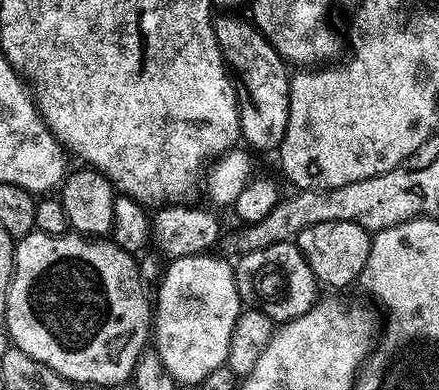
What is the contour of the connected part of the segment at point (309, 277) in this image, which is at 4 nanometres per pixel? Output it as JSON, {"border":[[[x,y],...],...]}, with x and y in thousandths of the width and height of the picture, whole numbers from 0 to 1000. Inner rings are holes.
{"border":[[[670,618],[613,626],[590,641],[565,638],[558,651],[547,672],[533,674],[544,772],[556,787],[604,800],[620,826],[642,831],[695,810],[722,782],[718,700]]]}

